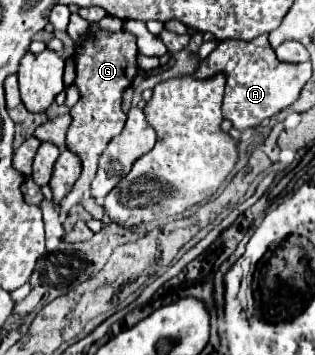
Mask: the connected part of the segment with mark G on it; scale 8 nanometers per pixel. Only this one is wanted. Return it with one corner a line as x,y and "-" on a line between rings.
92,24
90,28
90,36
76,46
76,86
80,90
80,100
76,106
70,108
72,114
72,124
66,136
66,146
80,154
82,158
82,174
76,180
74,188
62,198
60,202
60,214
68,216
70,208
80,204
82,198
86,196
86,192
90,190
90,184
96,176
98,170
98,160
102,156
102,152
106,150
108,142
120,134
124,122
126,122
126,114
122,112
122,92
124,88
128,88
136,76
136,38
126,32
104,32
98,28
98,24

